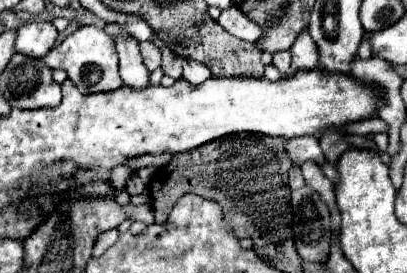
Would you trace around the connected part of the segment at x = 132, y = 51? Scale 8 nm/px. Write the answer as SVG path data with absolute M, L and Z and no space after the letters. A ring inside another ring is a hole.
M115 34L113 42L119 54L119 74L123 84L131 88L145 88L149 84L149 74L139 52L139 40L129 34Z

